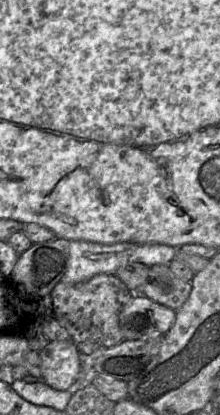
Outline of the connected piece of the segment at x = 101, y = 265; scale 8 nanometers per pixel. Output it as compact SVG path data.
M71 240L66 271L61 279L66 284L77 284L89 280L97 274L115 274L127 263L142 263L147 266L155 264L168 265L176 254L176 247L160 243L118 242L103 244L84 240Z

